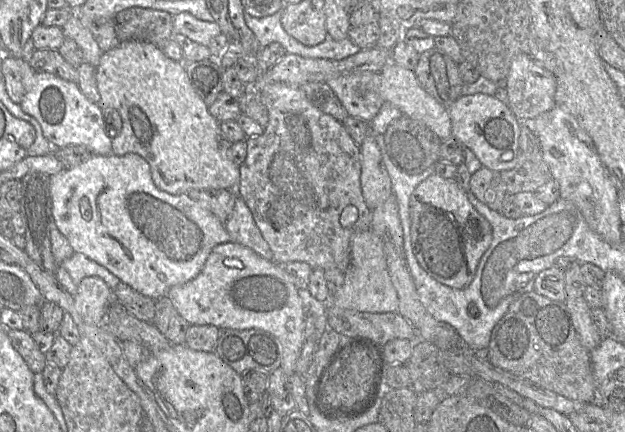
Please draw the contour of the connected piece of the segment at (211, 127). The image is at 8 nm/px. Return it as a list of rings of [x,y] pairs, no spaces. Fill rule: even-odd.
[[[126,41],[103,52],[96,67],[96,81],[103,115],[106,109],[116,109],[122,119],[122,129],[117,133],[104,118],[106,132],[111,138],[112,154],[122,156],[136,153],[143,157],[150,165],[154,184],[169,194],[188,194],[190,190],[196,189],[237,191],[239,165],[228,156],[232,143],[225,138],[219,121],[211,115],[208,106],[194,90],[182,62],[172,60],[152,43]]]

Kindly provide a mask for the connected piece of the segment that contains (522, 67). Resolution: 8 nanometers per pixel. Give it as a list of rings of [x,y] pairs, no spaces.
[[[519,53],[513,57],[504,81],[508,106],[519,120],[535,119],[540,114],[551,110],[556,105],[554,98],[556,86],[553,74],[526,53]]]

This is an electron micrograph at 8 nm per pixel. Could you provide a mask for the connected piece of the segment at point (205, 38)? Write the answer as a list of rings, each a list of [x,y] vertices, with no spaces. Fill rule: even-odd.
[[[189,12],[173,16],[173,34],[182,34],[194,42],[208,46],[222,31],[215,21],[204,21]]]

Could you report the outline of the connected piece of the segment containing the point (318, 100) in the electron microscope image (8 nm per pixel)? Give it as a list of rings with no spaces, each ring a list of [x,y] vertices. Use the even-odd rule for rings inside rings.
[[[308,82],[300,86],[307,100],[325,114],[331,115],[342,123],[348,112],[337,95],[325,82]]]

